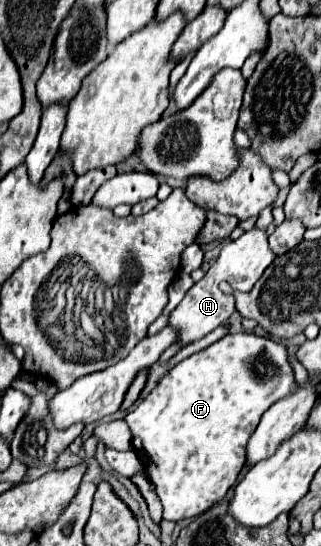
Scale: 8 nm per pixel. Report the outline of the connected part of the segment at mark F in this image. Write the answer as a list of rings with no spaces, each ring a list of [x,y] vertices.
[[[228,333],[224,335],[220,341],[216,341],[214,345],[210,345],[208,349],[204,351],[198,351],[194,353],[192,357],[180,361],[158,385],[156,389],[134,409],[130,409],[130,413],[124,417],[124,421],[128,423],[130,431],[132,431],[132,447],[144,467],[144,471],[150,475],[154,487],[156,487],[156,495],[160,497],[160,503],[162,503],[162,519],[164,521],[182,521],[182,519],[192,519],[200,513],[204,513],[206,509],[210,509],[212,505],[216,505],[218,501],[224,499],[224,495],[228,493],[228,489],[236,483],[244,463],[246,463],[246,443],[248,443],[248,437],[254,433],[254,429],[258,427],[258,421],[262,417],[262,413],[272,405],[276,403],[278,399],[286,397],[292,393],[292,387],[294,387],[294,373],[292,373],[292,367],[288,363],[288,351],[282,343],[276,343],[276,341],[270,341],[270,339],[264,339],[264,337],[258,337],[254,333]]]

